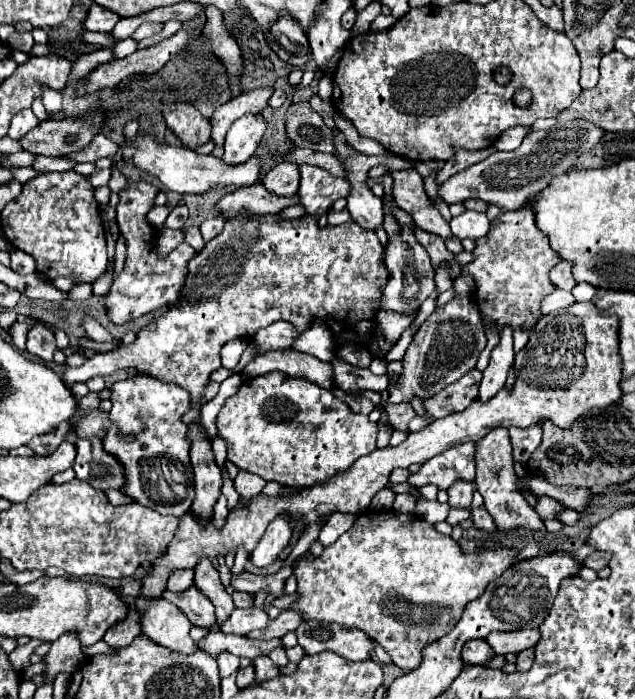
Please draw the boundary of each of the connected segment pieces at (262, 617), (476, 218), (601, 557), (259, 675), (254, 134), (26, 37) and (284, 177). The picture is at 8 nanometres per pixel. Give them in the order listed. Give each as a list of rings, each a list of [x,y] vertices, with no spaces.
[[[236,608],[232,614],[230,614],[230,620],[218,624],[220,632],[232,632],[232,634],[240,634],[240,636],[246,636],[248,632],[252,630],[262,630],[268,622],[268,614],[264,610],[258,610],[258,608]]]
[[[466,210],[464,214],[450,220],[450,228],[452,228],[452,234],[460,240],[464,238],[478,240],[490,232],[490,220],[482,212]]]
[[[592,552],[590,556],[586,556],[584,566],[592,568],[592,570],[602,570],[608,562],[610,562],[610,554],[608,552]]]
[[[258,656],[258,660],[252,660],[252,666],[256,670],[256,680],[258,682],[264,682],[264,680],[270,680],[270,678],[278,676],[278,666],[274,666],[268,656]]]
[[[248,114],[238,118],[226,134],[222,160],[226,160],[226,164],[246,162],[258,148],[264,130],[266,130],[266,122],[260,114],[254,114],[254,116]]]
[[[14,32],[7,40],[8,44],[16,50],[30,53],[35,42],[31,33]]]
[[[282,162],[276,164],[262,180],[262,184],[274,192],[276,196],[294,196],[298,192],[298,184],[300,184],[300,170],[298,164],[290,164],[290,162]]]

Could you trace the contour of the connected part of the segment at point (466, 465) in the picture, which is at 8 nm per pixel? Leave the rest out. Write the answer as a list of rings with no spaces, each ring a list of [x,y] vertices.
[[[460,444],[424,462],[416,474],[408,478],[408,484],[420,488],[426,484],[438,486],[438,490],[448,490],[456,480],[472,482],[476,474],[476,444]]]

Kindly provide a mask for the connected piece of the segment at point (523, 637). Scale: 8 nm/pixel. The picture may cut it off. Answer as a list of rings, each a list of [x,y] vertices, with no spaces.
[[[516,630],[516,632],[492,632],[490,636],[486,636],[486,642],[490,644],[490,648],[494,650],[494,654],[498,656],[506,656],[506,654],[518,654],[526,648],[532,648],[538,642],[540,634],[538,630]]]

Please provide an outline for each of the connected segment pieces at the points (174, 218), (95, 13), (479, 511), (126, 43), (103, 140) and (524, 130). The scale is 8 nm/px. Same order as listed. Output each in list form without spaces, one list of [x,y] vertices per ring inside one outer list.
[[[176,206],[176,208],[170,212],[170,216],[166,218],[164,226],[166,226],[166,228],[184,228],[186,220],[188,220],[188,208],[186,208],[186,206]]]
[[[92,4],[88,8],[88,14],[86,14],[86,20],[84,20],[82,28],[90,30],[90,32],[110,32],[118,20],[120,20],[118,14],[114,16],[114,12],[106,10],[98,4]]]
[[[480,506],[480,508],[472,508],[470,512],[472,512],[472,522],[474,522],[478,528],[482,528],[482,530],[494,530],[494,528],[496,528],[494,520],[490,518],[490,514],[486,512],[484,506]]]
[[[128,37],[119,42],[113,49],[113,59],[121,59],[129,56],[137,50],[137,41]]]
[[[96,134],[94,140],[92,140],[86,148],[82,148],[82,150],[78,150],[78,152],[66,154],[66,158],[74,160],[74,162],[96,162],[96,160],[102,158],[102,156],[112,158],[112,156],[116,154],[116,150],[118,150],[118,146],[116,146],[110,138],[106,138],[106,136],[102,136],[102,134]]]
[[[520,126],[520,128],[508,128],[506,132],[502,132],[502,136],[494,142],[496,150],[516,150],[520,146],[520,142],[524,140],[524,136],[528,136],[532,132],[532,126]]]

